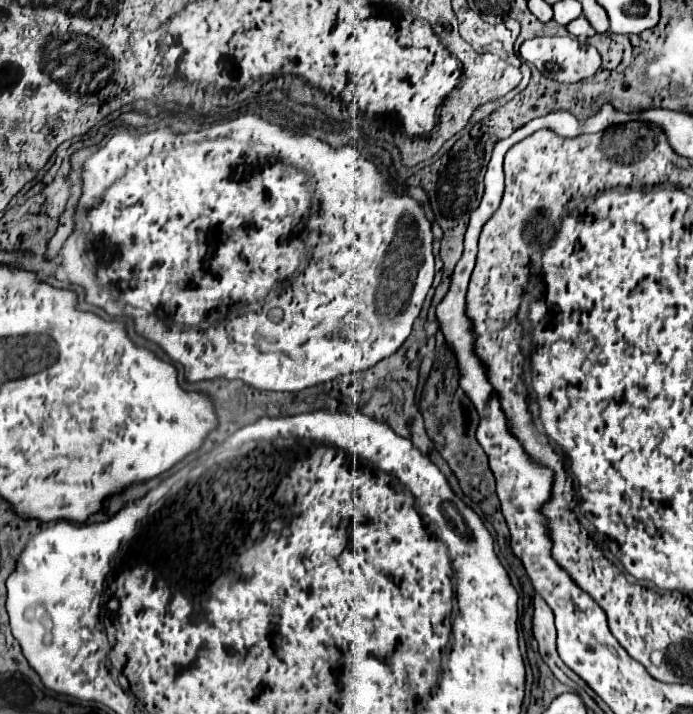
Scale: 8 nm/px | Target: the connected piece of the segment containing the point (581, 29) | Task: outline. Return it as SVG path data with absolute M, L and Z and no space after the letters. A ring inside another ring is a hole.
M584 17L572 21L570 25L566 25L566 29L568 29L574 37L578 37L578 39L588 39L588 37L594 37L594 35L596 35L596 31L592 31L592 25L590 25L588 19L584 19Z

